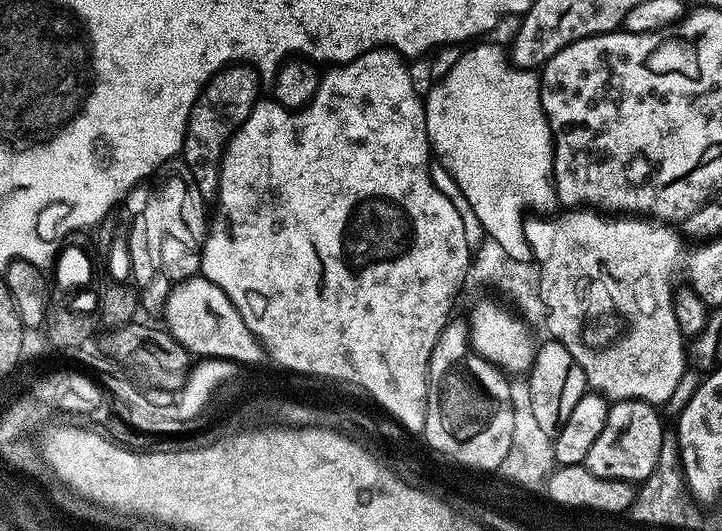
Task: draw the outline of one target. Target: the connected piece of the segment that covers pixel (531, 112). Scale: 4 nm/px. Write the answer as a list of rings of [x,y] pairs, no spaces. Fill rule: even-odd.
[[[484,42],[473,43],[469,47],[472,49],[464,50],[450,72],[437,79],[428,96],[426,92],[423,97],[430,152],[441,164],[431,165],[432,181],[458,210],[469,242],[487,237],[498,242],[510,257],[528,262],[533,254],[524,233],[524,212],[533,208],[533,213],[548,214],[558,204],[552,174],[552,131],[542,110],[539,75],[530,68],[517,68],[509,53],[498,45],[480,43]]]

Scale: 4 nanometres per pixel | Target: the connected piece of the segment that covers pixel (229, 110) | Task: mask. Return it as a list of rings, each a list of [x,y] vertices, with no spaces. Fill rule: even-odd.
[[[243,62],[229,64],[211,76],[190,110],[184,135],[182,164],[189,168],[195,185],[207,198],[215,197],[220,189],[220,163],[224,157],[224,148],[232,135],[246,122],[246,118],[250,118],[256,101],[261,99],[260,80],[261,73],[255,68]]]

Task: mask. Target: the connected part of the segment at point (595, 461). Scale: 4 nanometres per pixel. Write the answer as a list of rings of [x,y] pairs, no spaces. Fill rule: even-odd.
[[[618,400],[609,407],[606,426],[598,434],[598,442],[590,446],[586,467],[598,478],[641,482],[647,478],[662,447],[666,424],[660,421],[661,413],[642,400]]]

